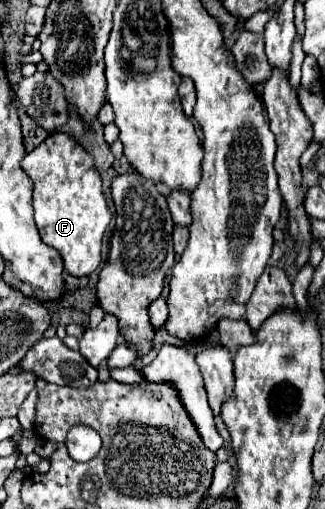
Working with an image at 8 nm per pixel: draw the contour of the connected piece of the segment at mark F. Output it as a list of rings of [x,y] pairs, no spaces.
[[[53,133],[23,157],[21,167],[35,185],[33,207],[41,239],[59,251],[69,275],[93,273],[101,261],[103,233],[113,217],[93,157],[71,135]]]

